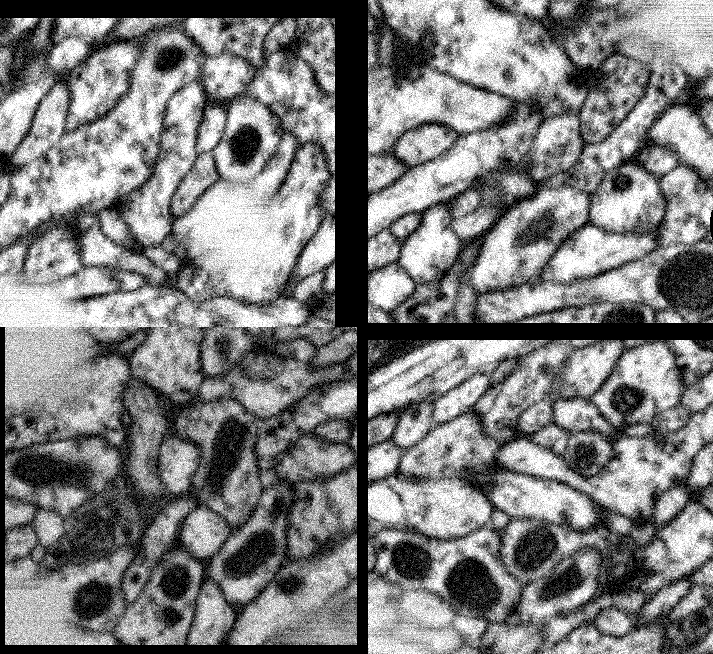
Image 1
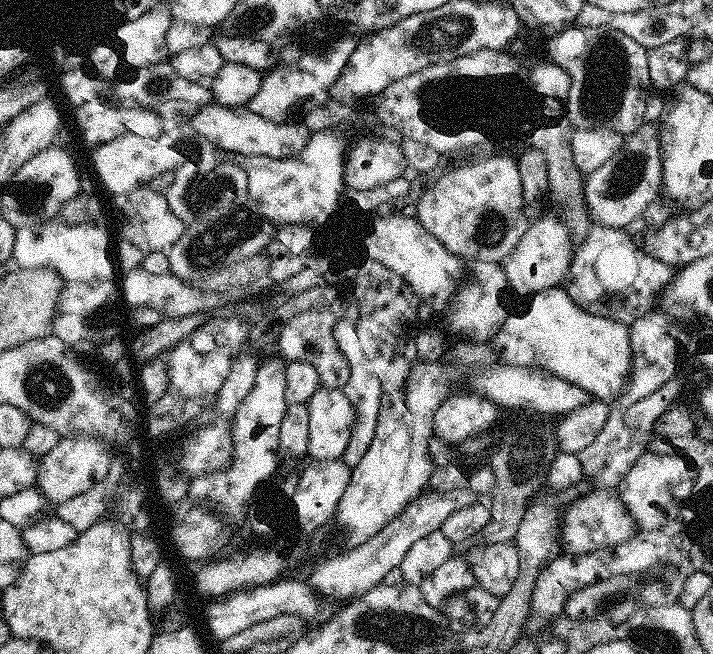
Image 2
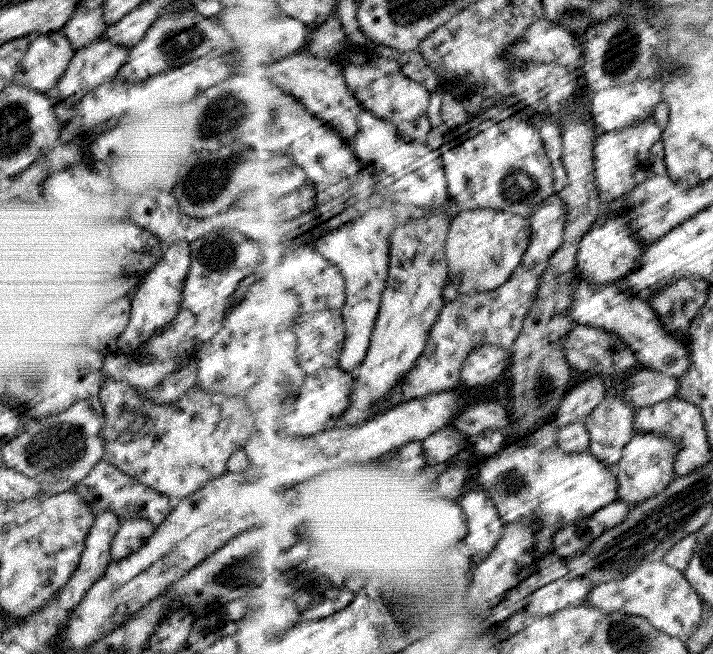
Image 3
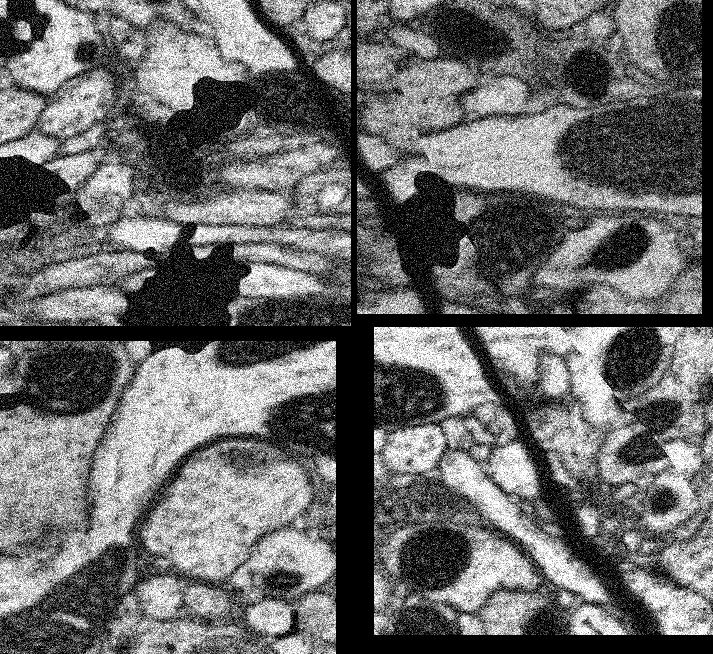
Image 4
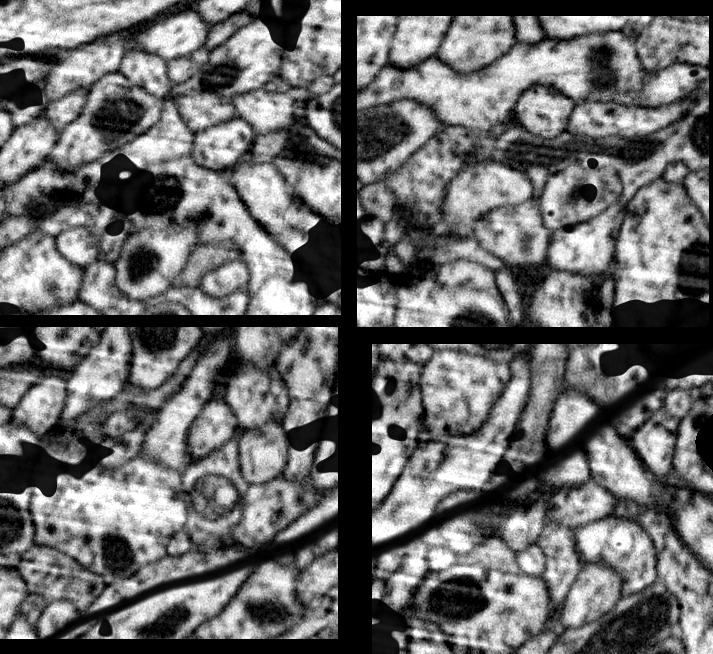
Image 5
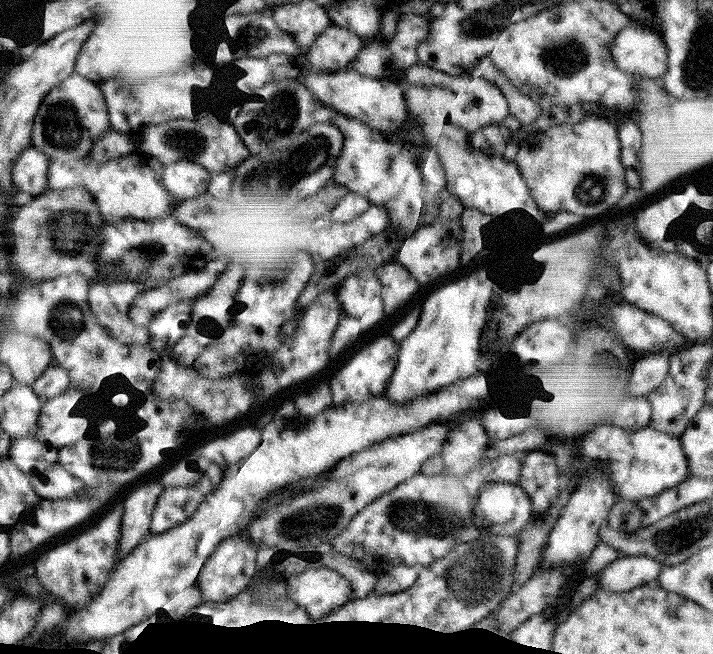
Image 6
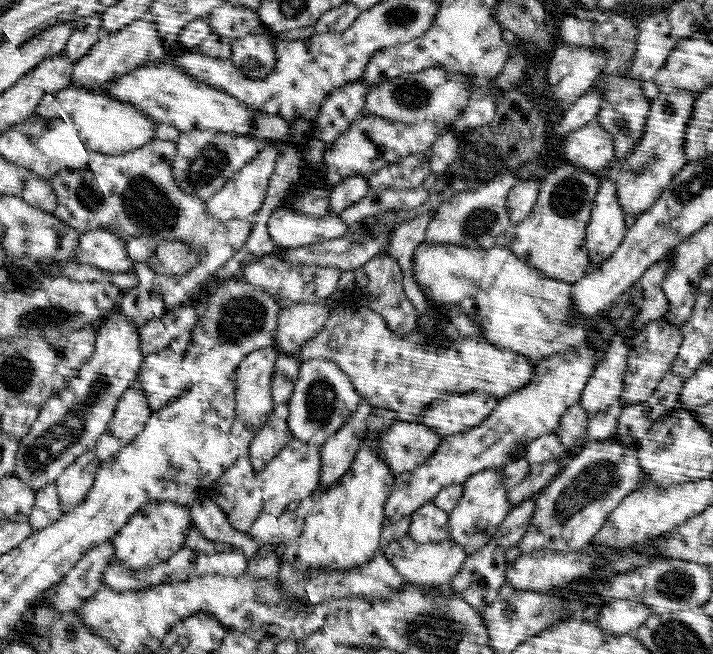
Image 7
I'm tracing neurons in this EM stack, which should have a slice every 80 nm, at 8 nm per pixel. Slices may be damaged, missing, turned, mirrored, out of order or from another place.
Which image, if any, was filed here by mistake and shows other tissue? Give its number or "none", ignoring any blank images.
4

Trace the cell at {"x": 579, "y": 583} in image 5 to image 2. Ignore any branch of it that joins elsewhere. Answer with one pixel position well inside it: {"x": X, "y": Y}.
{"x": 655, "y": 490}

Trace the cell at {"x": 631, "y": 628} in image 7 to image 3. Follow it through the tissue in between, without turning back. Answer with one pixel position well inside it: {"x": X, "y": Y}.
{"x": 570, "y": 592}

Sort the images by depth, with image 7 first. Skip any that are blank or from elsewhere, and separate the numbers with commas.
7, 1, 2, 6, 3, 5

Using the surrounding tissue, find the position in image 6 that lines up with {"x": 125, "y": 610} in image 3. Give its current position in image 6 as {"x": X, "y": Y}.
{"x": 166, "y": 587}

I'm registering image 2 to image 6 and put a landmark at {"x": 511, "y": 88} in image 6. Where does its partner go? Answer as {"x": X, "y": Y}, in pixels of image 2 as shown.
{"x": 410, "y": 140}

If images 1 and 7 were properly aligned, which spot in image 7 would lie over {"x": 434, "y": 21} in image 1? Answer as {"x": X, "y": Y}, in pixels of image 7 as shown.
{"x": 471, "y": 292}

